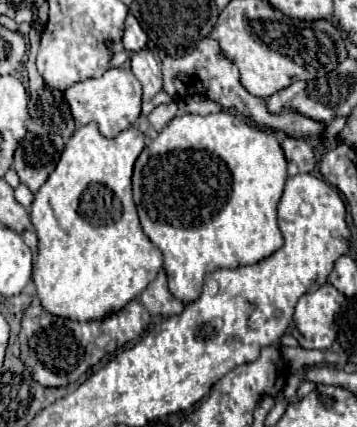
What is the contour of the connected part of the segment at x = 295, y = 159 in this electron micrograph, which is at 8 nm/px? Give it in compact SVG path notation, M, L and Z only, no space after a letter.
M284 137L282 139L282 151L284 151L286 161L288 161L288 175L290 177L298 175L298 173L310 173L316 165L312 145L302 141L302 139Z

